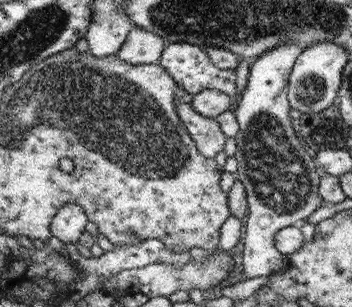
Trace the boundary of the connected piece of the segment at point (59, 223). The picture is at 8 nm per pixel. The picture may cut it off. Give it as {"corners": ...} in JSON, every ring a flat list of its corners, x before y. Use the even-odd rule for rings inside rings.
{"corners":[[68,202,60,208,50,224,51,235,64,243,76,243,82,231,89,226,88,216,82,206]]}

